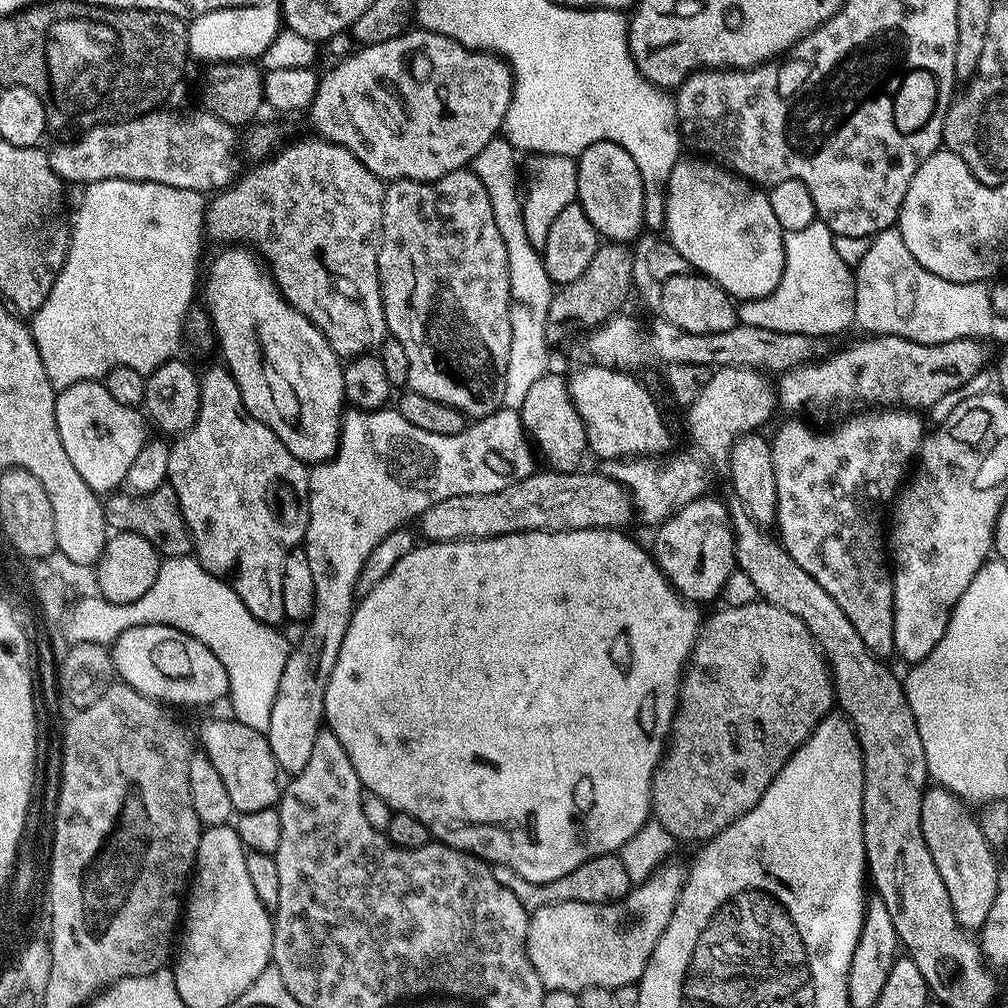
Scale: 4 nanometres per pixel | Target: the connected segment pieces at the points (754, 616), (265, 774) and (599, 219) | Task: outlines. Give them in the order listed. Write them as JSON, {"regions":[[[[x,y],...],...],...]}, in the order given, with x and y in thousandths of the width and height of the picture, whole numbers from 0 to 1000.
{"regions":[[[[756,594],[744,597],[744,601],[715,602],[715,607],[707,611],[699,610],[690,630],[690,639],[687,642],[687,650],[681,660],[681,666],[675,676],[675,693],[671,695],[671,709],[666,711],[667,727],[661,730],[661,741],[658,743],[651,767],[647,770],[647,805],[649,813],[656,817],[671,835],[705,833],[720,819],[727,817],[736,808],[740,808],[756,792],[756,788],[764,780],[764,776],[776,764],[778,757],[800,736],[800,732],[810,722],[810,717],[821,709],[827,702],[825,685],[825,668],[821,665],[821,656],[813,646],[813,640],[800,625],[796,613],[788,613],[781,605],[772,605],[772,601],[761,599]]],[[[233,712],[225,713],[204,715],[198,722],[198,730],[196,726],[196,734],[197,737],[198,734],[202,737],[199,738],[201,745],[205,746],[208,753],[212,756],[216,768],[219,769],[220,776],[224,779],[224,785],[228,787],[228,796],[231,803],[235,807],[239,807],[247,806],[248,804],[264,804],[271,801],[278,792],[280,770],[274,761],[274,753],[268,744],[268,736],[265,729],[252,724],[248,720],[244,720],[240,716],[236,716]]],[[[604,139],[589,141],[570,160],[572,167],[571,197],[581,208],[581,216],[600,239],[622,243],[639,225],[639,182],[629,157],[617,145]]]]}

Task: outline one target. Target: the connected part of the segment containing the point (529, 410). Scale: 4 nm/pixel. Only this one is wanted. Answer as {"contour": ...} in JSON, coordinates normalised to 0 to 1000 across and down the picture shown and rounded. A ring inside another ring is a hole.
{"contour":[[[546,367],[541,373],[534,375],[534,379],[530,379],[530,384],[522,390],[522,395],[514,408],[516,418],[520,420],[527,436],[534,441],[539,459],[541,456],[544,459],[541,461],[545,465],[569,468],[578,461],[575,459],[579,456],[579,448],[581,452],[584,447],[581,423],[569,403],[563,386],[563,377],[561,374],[556,374],[552,367]]]}

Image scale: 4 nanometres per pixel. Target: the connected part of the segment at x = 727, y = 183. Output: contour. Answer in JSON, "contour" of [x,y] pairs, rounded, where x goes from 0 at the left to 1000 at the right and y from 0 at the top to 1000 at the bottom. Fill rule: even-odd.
{"contour":[[[679,153],[671,160],[669,169],[665,169],[659,196],[658,229],[669,248],[681,256],[684,267],[701,274],[731,299],[754,298],[763,294],[776,276],[779,229],[772,224],[768,208],[764,208],[761,189],[705,158]]]}

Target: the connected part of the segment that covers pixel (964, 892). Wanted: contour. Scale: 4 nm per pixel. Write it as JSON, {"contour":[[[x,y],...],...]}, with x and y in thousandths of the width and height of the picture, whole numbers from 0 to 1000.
{"contour":[[[922,781],[915,792],[915,831],[919,831],[931,867],[935,867],[938,887],[942,887],[942,899],[946,901],[946,911],[954,920],[970,923],[978,915],[982,899],[986,899],[994,874],[988,849],[984,846],[987,845],[985,838],[976,830],[971,813],[965,807],[963,810],[959,802],[957,795],[941,782]]]}

